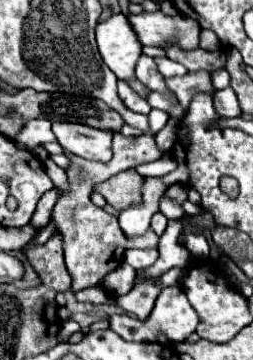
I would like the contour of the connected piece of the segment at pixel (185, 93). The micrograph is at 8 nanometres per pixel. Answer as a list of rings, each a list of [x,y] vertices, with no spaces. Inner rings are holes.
[[[206,70],[188,72],[186,76],[180,76],[180,78],[166,78],[166,86],[168,86],[170,92],[176,94],[178,102],[182,104],[184,116],[194,94],[198,94],[198,92],[214,92],[212,82],[210,82],[210,74]]]

